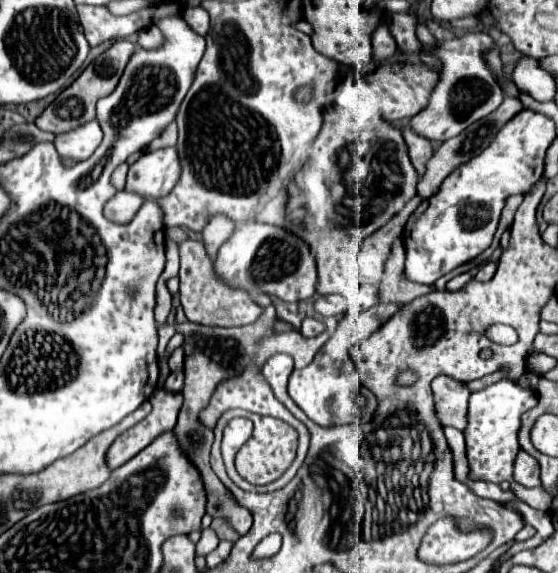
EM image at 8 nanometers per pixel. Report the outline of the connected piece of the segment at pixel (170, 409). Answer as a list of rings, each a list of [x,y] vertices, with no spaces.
[[[156,390],[150,396],[150,402],[154,406],[152,412],[142,422],[120,434],[114,440],[114,446],[110,446],[110,454],[106,456],[106,462],[110,462],[112,468],[126,464],[132,456],[136,456],[148,444],[152,444],[158,438],[158,434],[164,434],[166,430],[172,430],[176,426],[178,412],[182,408],[180,392],[174,394],[166,390]]]

